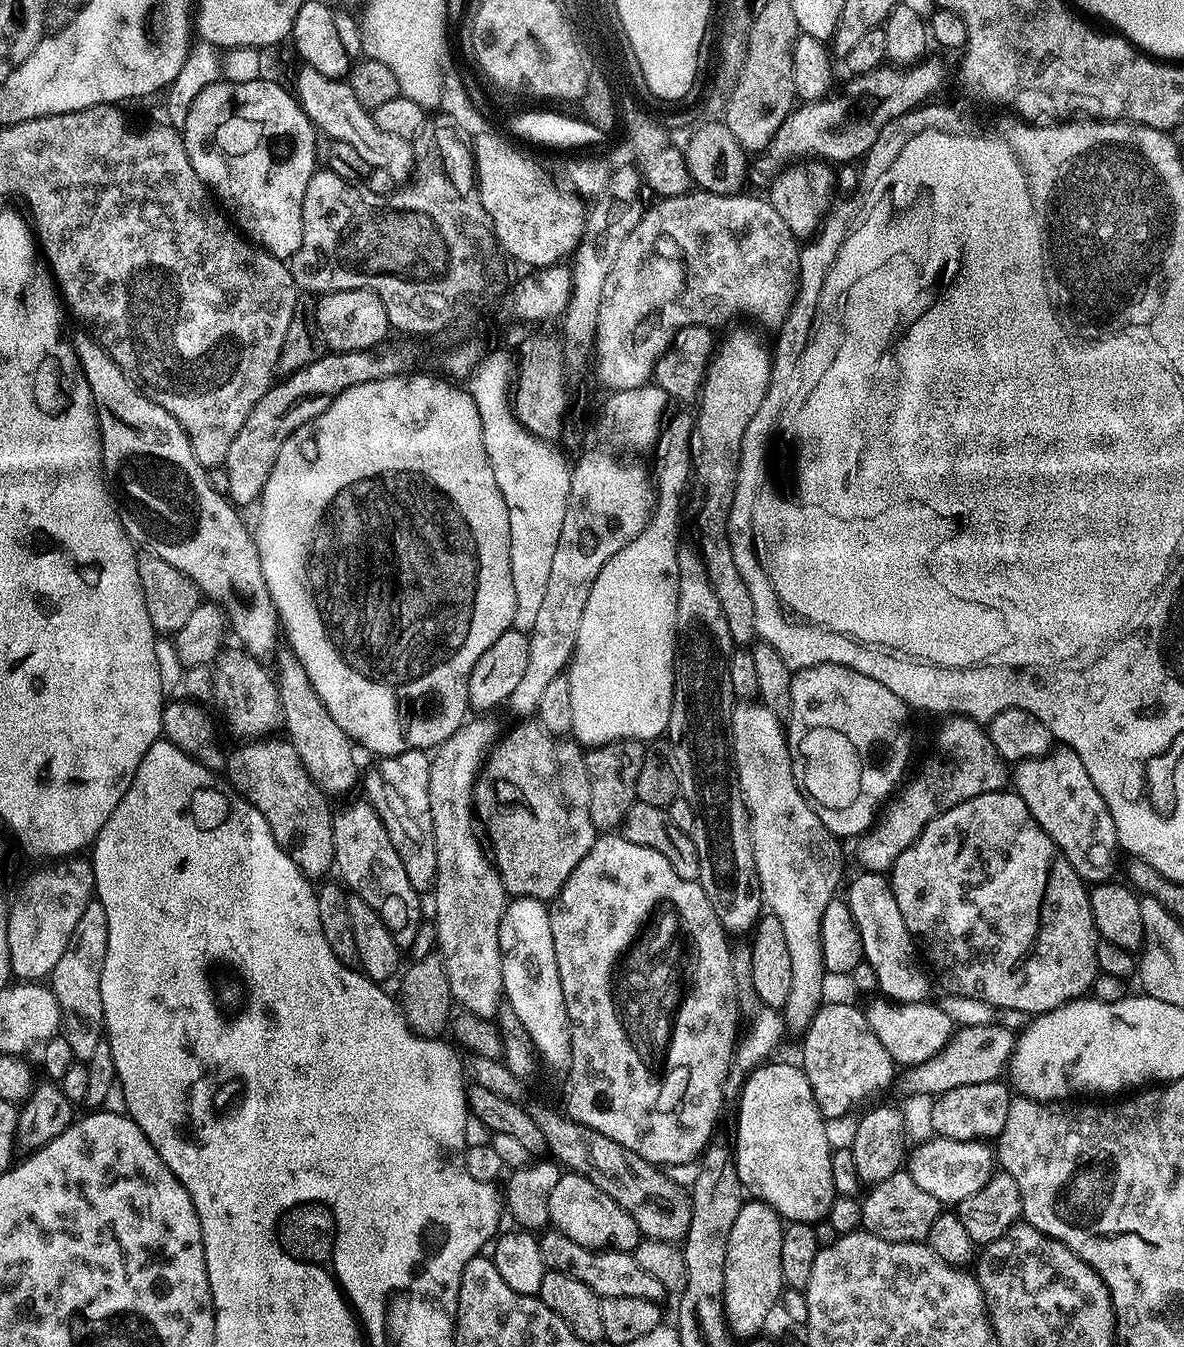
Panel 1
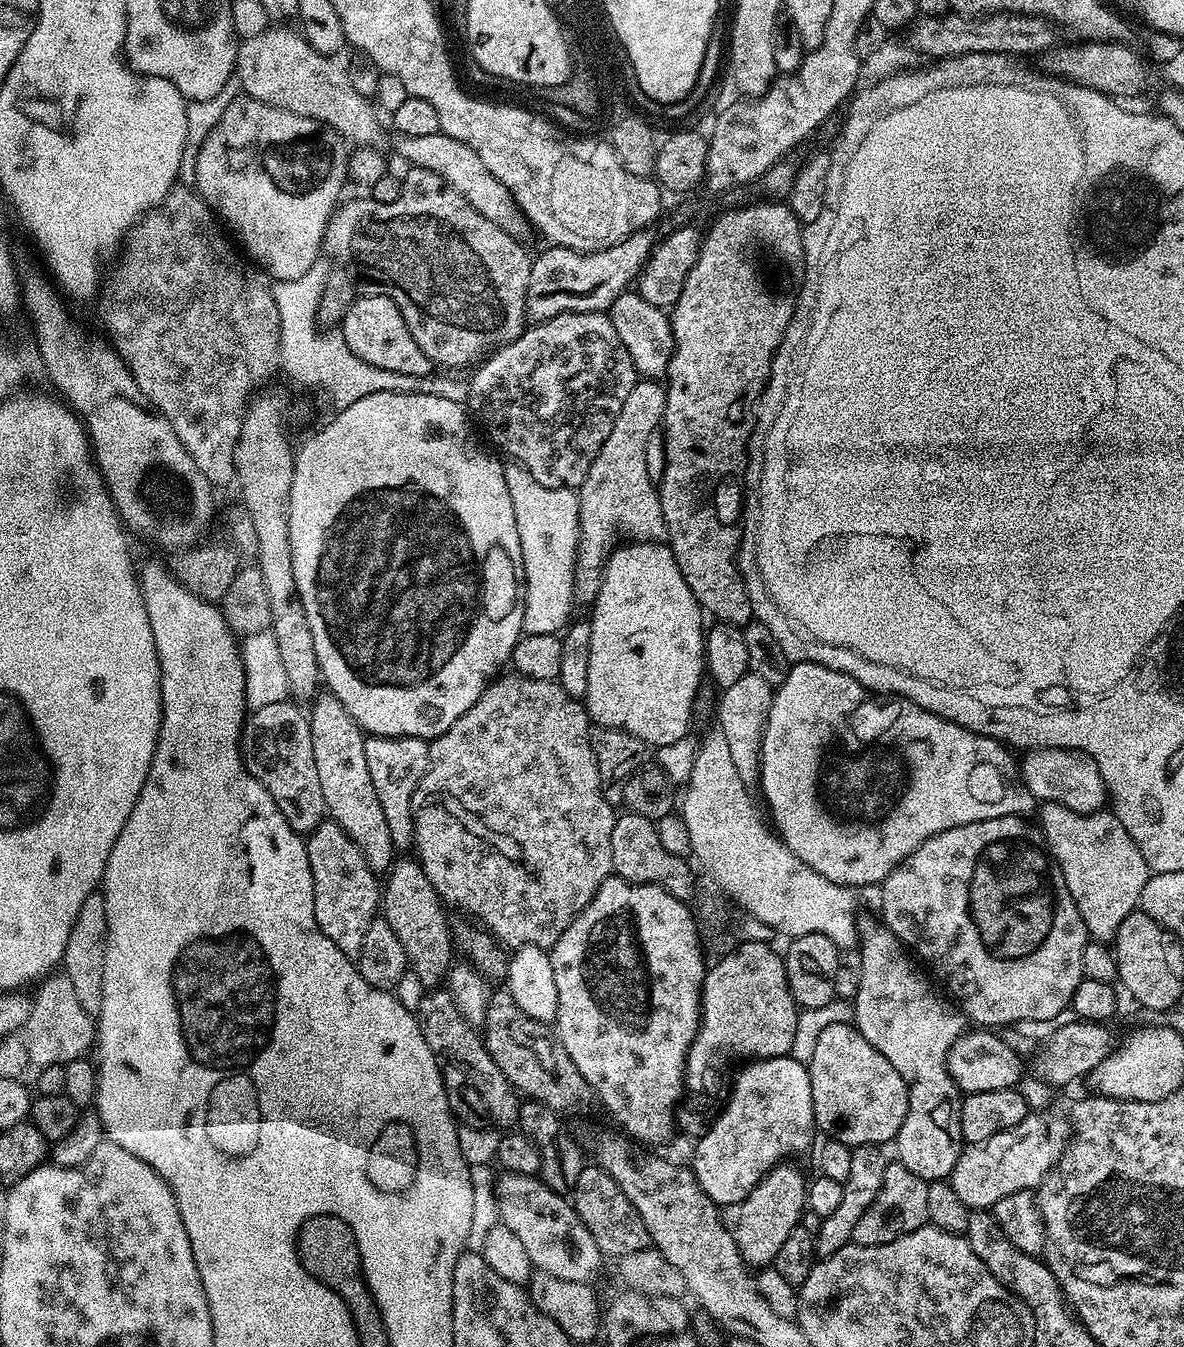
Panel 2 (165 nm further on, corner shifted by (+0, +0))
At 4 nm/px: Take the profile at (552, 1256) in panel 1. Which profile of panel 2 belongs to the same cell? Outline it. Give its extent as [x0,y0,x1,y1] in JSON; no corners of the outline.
[496,1171,606,1284]

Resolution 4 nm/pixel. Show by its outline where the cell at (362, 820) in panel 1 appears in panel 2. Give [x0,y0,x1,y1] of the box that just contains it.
[308,690,394,874]

